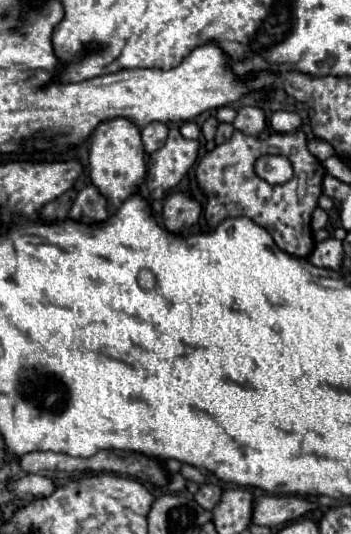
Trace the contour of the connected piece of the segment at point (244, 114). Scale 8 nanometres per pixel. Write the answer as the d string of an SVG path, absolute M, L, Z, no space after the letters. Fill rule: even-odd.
M241 107L235 121L235 129L247 133L247 135L259 135L265 127L265 115L259 107Z

